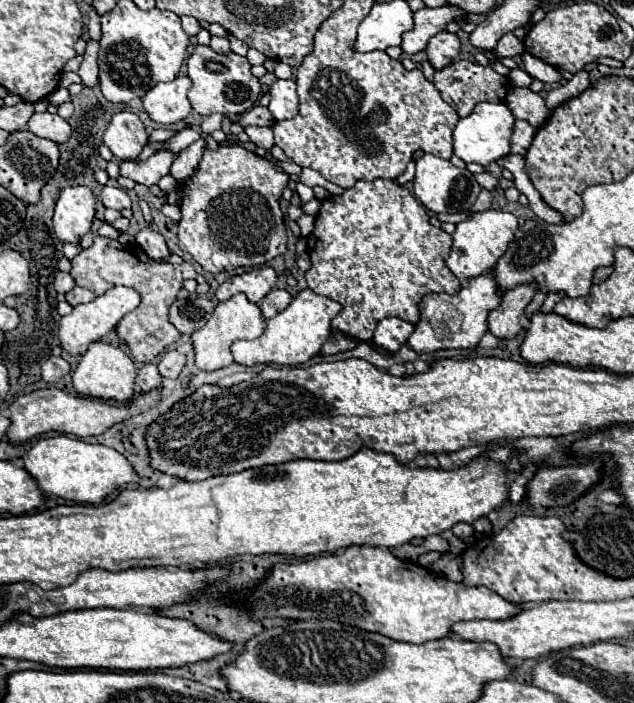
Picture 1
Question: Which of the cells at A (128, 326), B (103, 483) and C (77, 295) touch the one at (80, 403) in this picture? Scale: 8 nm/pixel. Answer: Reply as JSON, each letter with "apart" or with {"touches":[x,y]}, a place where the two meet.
{"A":"apart","B":{"touches":[60,433]},"C":"apart"}

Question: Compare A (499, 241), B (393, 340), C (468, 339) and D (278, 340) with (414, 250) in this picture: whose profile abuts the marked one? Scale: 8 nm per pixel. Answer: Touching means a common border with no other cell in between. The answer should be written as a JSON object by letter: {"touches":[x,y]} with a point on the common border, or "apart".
{"A":{"touches":[448,266]},"B":{"touches":[391,316]},"C":{"touches":[434,292]},"D":{"touches":[331,300]}}

